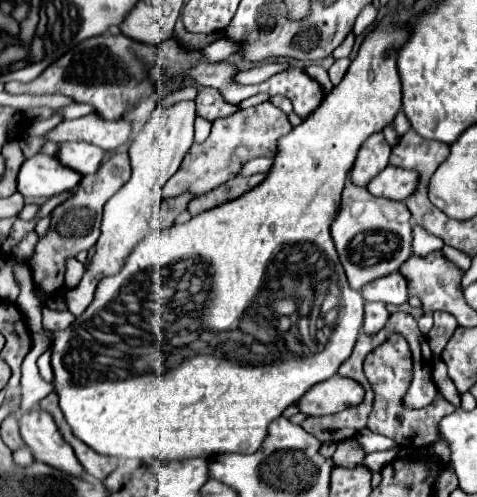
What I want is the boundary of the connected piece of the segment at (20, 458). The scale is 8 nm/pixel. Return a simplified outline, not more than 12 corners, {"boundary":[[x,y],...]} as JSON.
{"boundary":[[19,448],[13,454],[13,462],[21,468],[33,464],[31,450]]}

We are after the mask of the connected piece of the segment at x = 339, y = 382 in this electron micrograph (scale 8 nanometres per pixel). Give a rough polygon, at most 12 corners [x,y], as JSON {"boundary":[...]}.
{"boundary":[[337,374],[299,400],[309,416],[335,414],[361,404],[357,380]]}

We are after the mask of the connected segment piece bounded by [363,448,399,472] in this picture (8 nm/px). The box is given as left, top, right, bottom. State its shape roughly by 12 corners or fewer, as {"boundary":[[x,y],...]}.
{"boundary":[[397,450],[365,454],[363,464],[371,472],[381,472],[395,460]]}

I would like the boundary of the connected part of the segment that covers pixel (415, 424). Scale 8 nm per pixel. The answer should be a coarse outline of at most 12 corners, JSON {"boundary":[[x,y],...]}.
{"boundary":[[395,334],[365,358],[375,402],[367,428],[427,448],[455,406],[405,408],[413,358]]}

